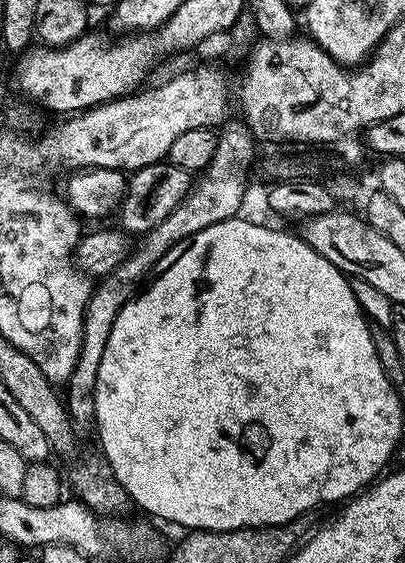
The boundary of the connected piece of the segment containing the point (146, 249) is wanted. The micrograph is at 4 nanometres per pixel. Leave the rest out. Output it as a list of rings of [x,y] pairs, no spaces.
[[[228,126],[223,129],[228,131],[218,132],[217,153],[213,153],[213,161],[207,166],[207,170],[194,180],[191,192],[181,201],[181,205],[177,205],[177,209],[173,209],[173,213],[169,213],[169,217],[165,217],[161,225],[157,225],[142,236],[132,246],[127,259],[121,261],[121,265],[117,265],[117,269],[102,276],[94,284],[91,300],[83,318],[81,353],[77,357],[77,365],[73,373],[67,378],[65,384],[67,412],[76,424],[90,424],[94,420],[97,369],[101,369],[101,357],[105,357],[105,345],[109,341],[113,321],[117,321],[117,313],[121,313],[121,309],[127,302],[135,298],[148,276],[159,267],[159,258],[169,248],[182,243],[184,239],[201,233],[201,229],[209,229],[209,225],[217,225],[221,221],[236,218],[240,214],[239,206],[242,205],[243,194],[247,191],[247,179],[243,176],[243,170],[255,159],[257,140],[246,126],[238,126]]]

